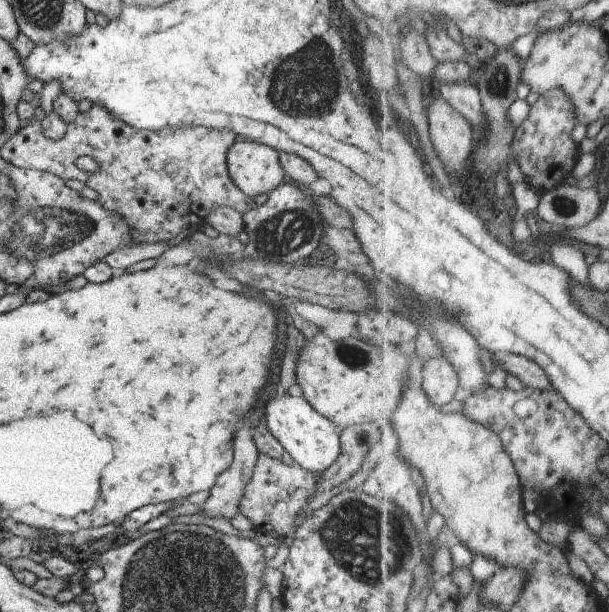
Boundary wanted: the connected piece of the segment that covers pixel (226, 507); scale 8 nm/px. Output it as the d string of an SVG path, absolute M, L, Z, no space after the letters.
M249 420L239 423L234 433L232 448L233 459L230 466L220 472L216 477L216 482L209 488L209 496L199 504L200 510L197 513L202 514L204 517L222 517L230 522L234 515L238 514L240 498L242 498L242 492L244 492L244 488L246 488L246 484L252 476L253 466L258 454L251 437Z

